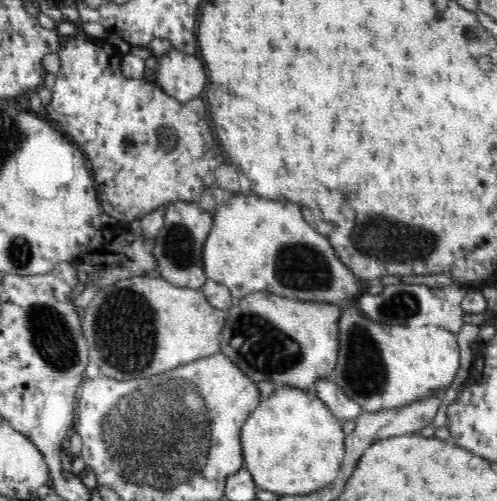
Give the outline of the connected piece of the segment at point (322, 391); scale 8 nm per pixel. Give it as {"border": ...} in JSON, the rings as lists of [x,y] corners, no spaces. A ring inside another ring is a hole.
{"border":[[[320,378],[312,389],[320,400],[331,410],[340,422],[355,420],[362,413],[362,407],[350,400],[346,393],[334,382]]]}

